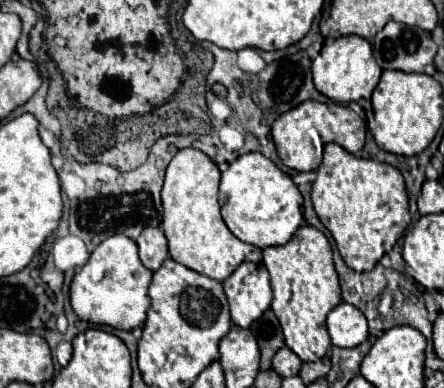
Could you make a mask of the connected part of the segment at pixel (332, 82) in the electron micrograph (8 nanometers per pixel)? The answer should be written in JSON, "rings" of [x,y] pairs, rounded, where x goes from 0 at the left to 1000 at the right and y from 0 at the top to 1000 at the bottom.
{"rings":[[[777,90],[764,101],[734,101],[705,157],[705,214],[714,235],[750,255],[755,265],[786,265],[809,255],[831,255],[854,214],[858,173],[845,162],[836,116],[804,90]]]}

